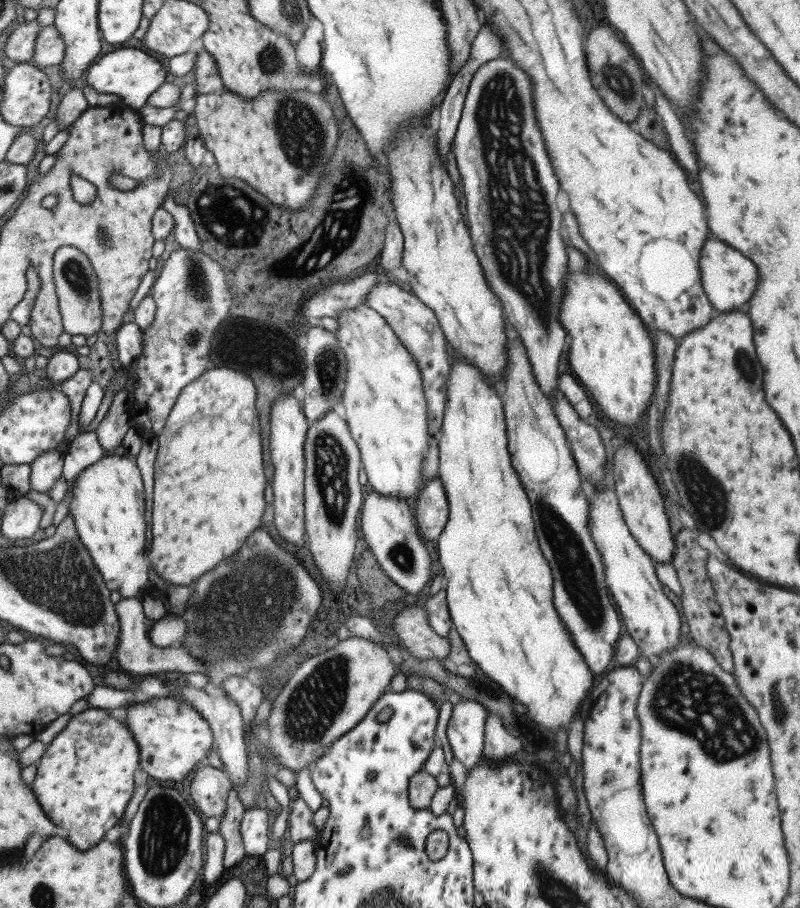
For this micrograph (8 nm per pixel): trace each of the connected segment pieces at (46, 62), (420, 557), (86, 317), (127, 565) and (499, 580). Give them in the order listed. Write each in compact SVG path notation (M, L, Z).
M55 24L40 29L31 62L36 66L54 66L64 58L65 44Z
M372 491L362 503L358 527L379 567L406 593L418 594L430 578L432 558L419 534L412 509L413 505L402 497L385 497Z
M64 246L56 250L53 256L53 277L59 300L59 312L62 316L63 330L72 336L82 334L88 337L97 334L102 324L102 298L99 292L97 274L89 258L79 249Z
M128 454L102 457L82 470L70 484L73 495L67 514L71 514L81 543L88 549L106 586L119 592L122 598L141 600L154 587L148 580L146 503L136 458Z
M458 354L457 358L454 356L447 378L447 401L443 423L437 438L439 447L438 474L448 497L449 517L441 535L437 538L436 546L438 548L436 550L438 550L438 562L440 562L440 566L444 570L444 587L453 626L462 637L471 660L490 680L498 682L510 696L514 696L518 703L522 704L522 708L526 708L530 712L530 716L532 716L532 720L536 720L536 724L544 724L544 727L552 729L556 734L558 726L566 726L568 730L568 726L573 722L574 715L580 714L580 702L592 690L596 674L590 671L586 661L584 661L584 657L578 653L576 645L574 645L567 628L558 616L553 604L552 569L547 559L544 558L535 535L535 519L531 513L530 499L524 485L521 483L519 474L511 463L505 411L503 410L503 400L499 391L493 387L493 384L488 379L485 379L485 374L481 373L481 370L475 364L469 363L466 359L458 356Z

